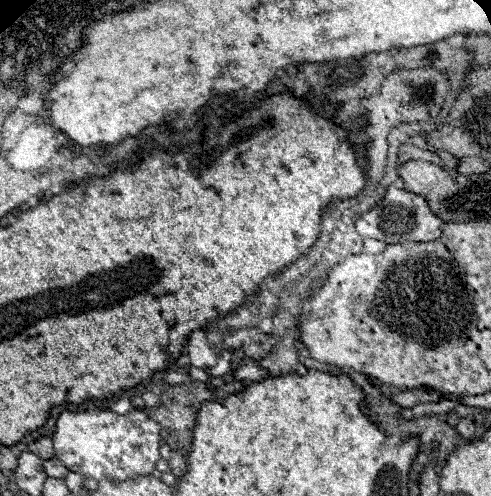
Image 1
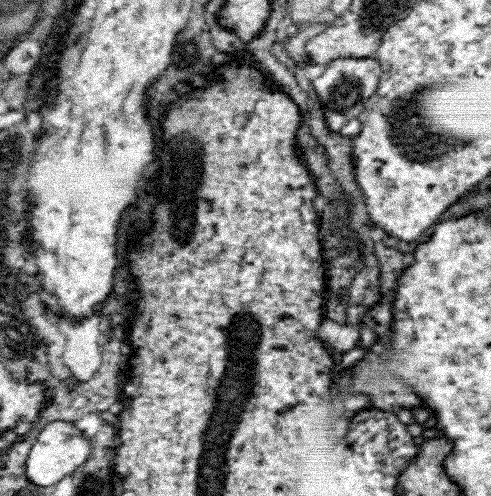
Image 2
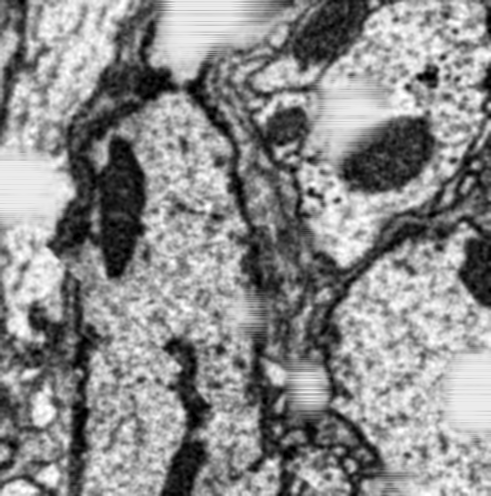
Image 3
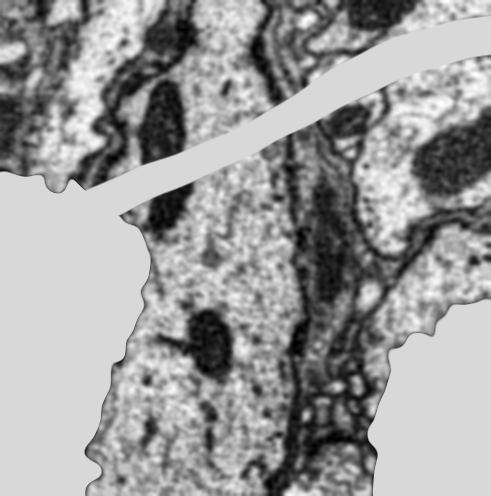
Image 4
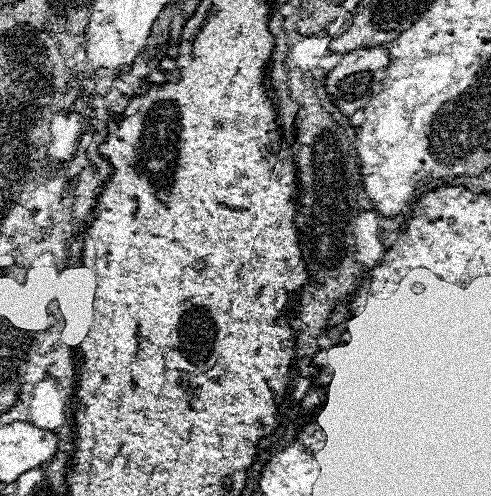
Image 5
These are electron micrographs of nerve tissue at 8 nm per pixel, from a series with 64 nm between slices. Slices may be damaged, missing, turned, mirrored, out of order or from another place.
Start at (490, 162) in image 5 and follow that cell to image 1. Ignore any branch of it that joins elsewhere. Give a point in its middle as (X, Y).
(483, 309)

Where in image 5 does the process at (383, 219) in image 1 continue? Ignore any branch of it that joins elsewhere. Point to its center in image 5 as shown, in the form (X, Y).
(356, 80)

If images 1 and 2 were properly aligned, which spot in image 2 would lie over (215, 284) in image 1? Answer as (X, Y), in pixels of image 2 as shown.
(293, 287)

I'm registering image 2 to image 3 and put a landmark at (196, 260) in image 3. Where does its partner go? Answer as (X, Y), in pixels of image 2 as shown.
(261, 222)

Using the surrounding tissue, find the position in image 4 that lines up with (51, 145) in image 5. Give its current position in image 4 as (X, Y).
(53, 120)

